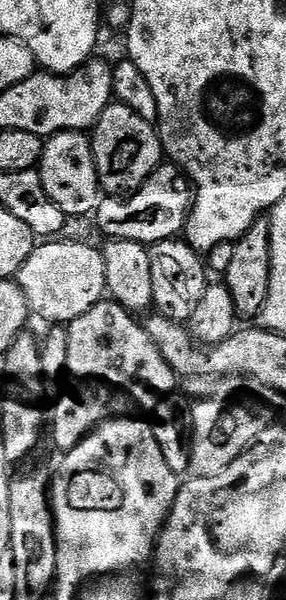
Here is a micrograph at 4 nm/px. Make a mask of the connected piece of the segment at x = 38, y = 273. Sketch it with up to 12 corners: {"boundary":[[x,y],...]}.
{"boundary":[[47,239],[17,280],[32,314],[67,325],[104,300],[102,248]]}

